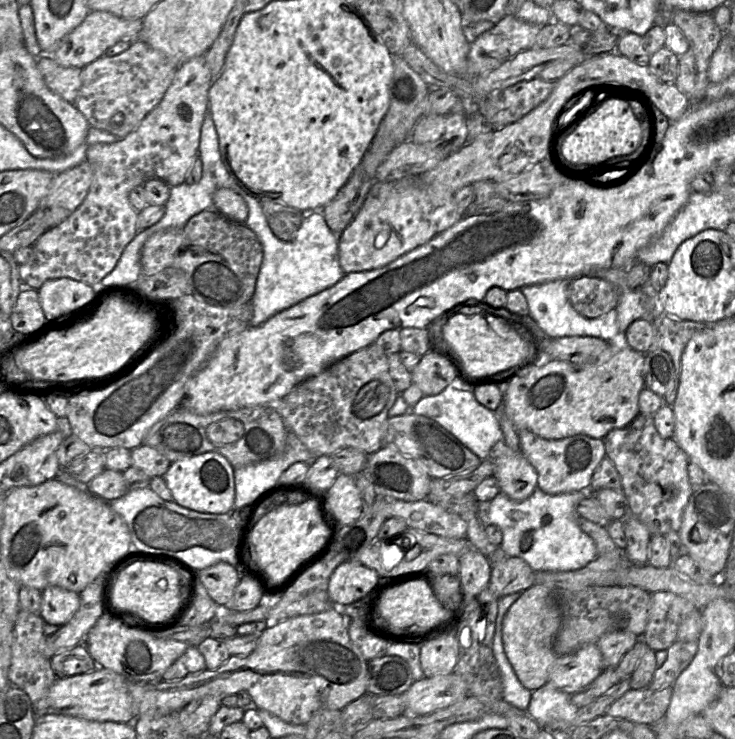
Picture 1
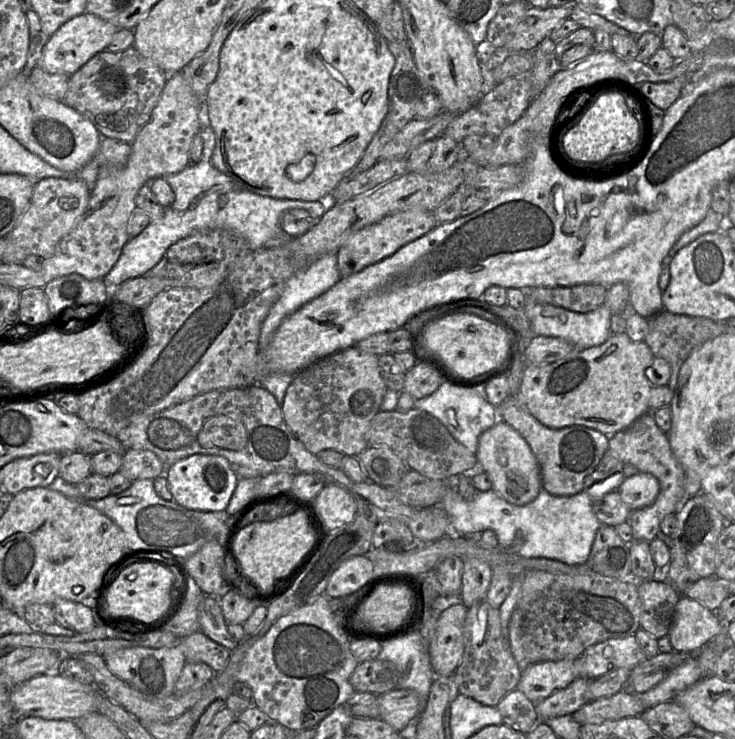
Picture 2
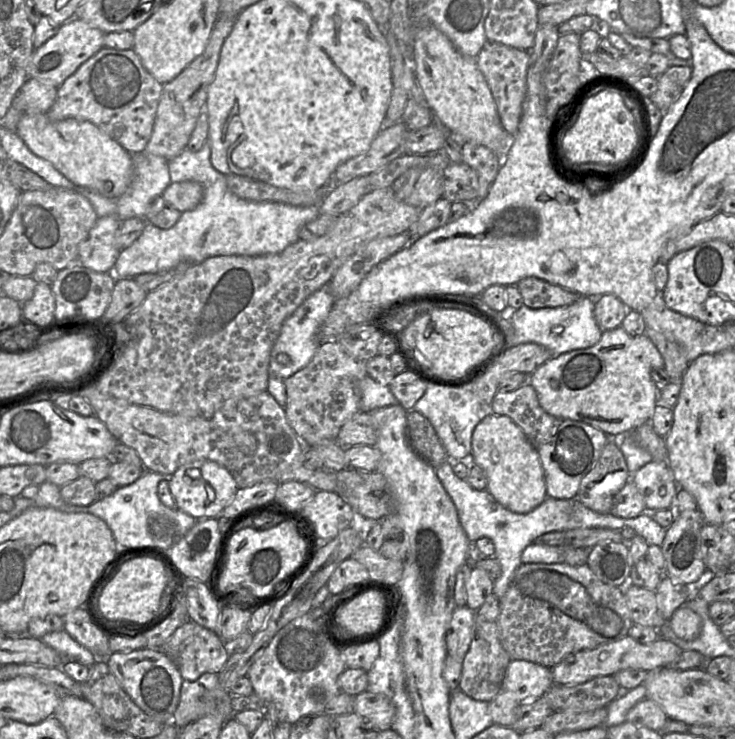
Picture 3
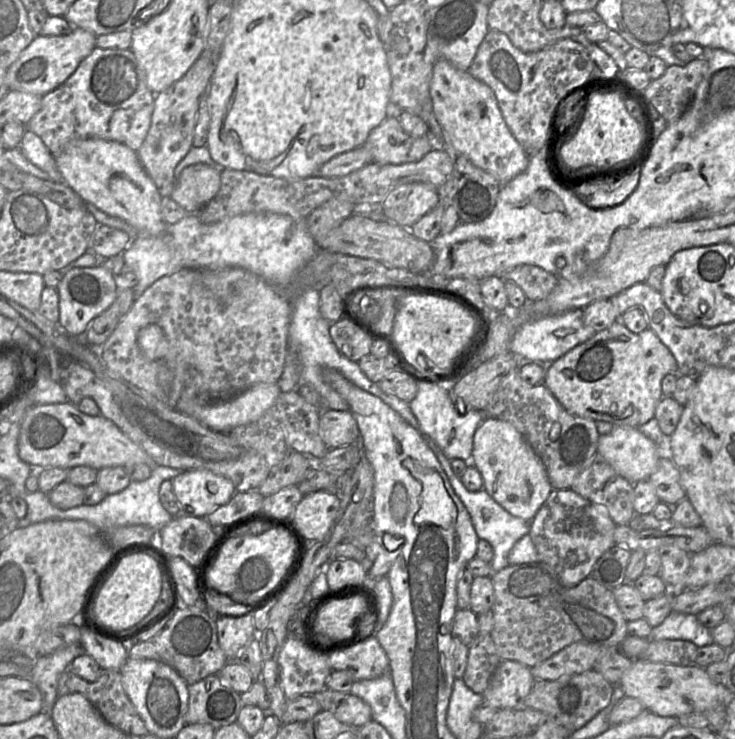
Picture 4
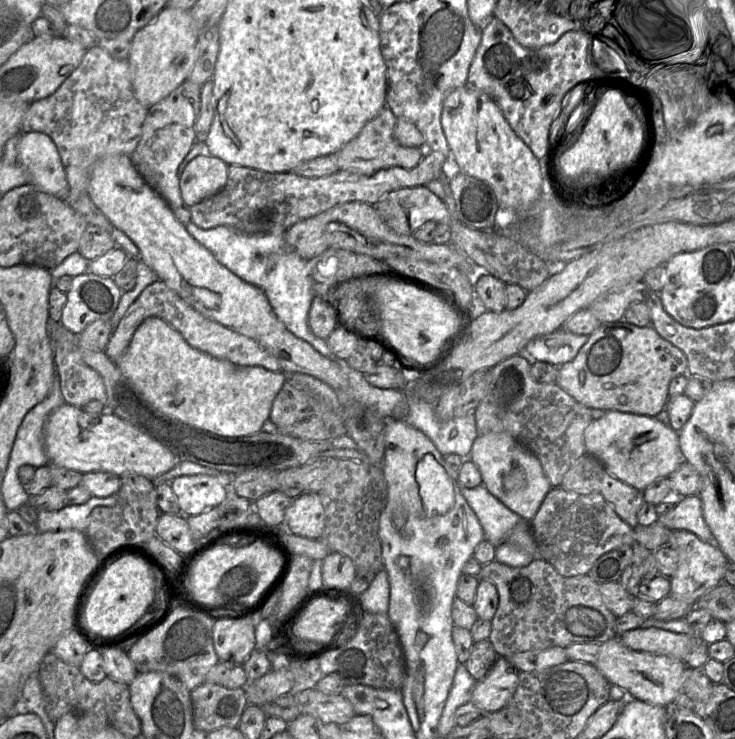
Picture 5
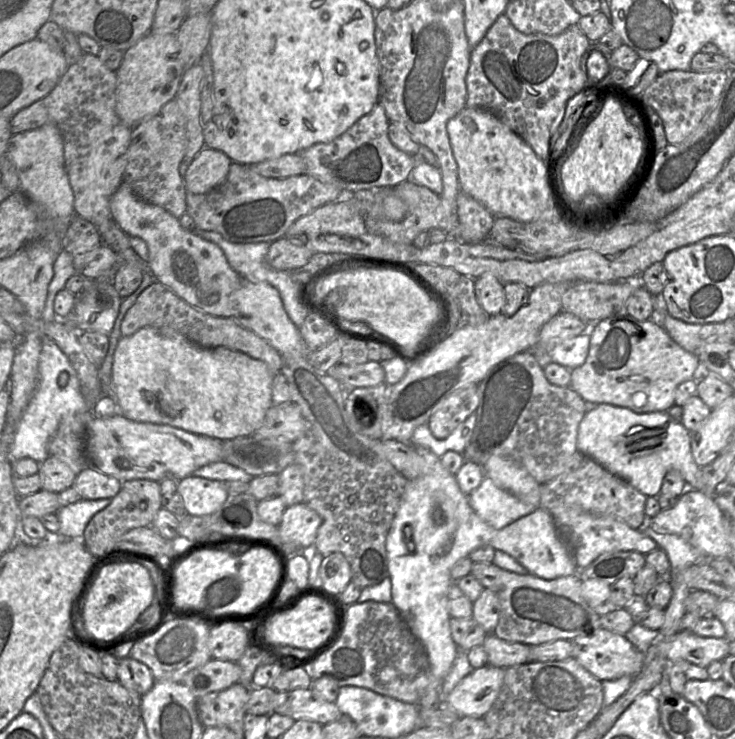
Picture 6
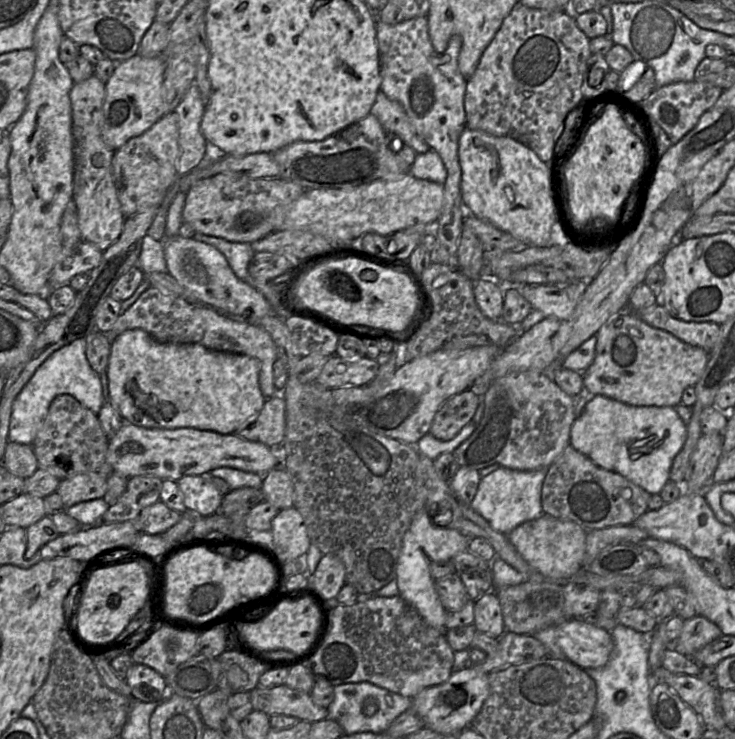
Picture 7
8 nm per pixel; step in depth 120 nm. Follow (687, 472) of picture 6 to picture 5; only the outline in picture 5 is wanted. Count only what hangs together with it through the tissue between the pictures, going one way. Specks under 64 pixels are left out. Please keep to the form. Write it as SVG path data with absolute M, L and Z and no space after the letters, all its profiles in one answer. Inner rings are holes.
M607 411L585 429L584 443L586 454L598 459L615 478L640 491L657 479L669 477L685 462L679 433L656 417Z

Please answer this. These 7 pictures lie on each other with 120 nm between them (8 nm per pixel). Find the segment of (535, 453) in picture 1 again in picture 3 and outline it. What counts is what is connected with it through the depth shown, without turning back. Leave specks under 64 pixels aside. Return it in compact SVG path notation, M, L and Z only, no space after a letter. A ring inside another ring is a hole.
M530 383L512 392L498 391L491 403L491 411L511 418L538 452L544 470L547 496L555 499L577 498L581 480L596 464L608 443L606 434L587 423L548 414L539 404L537 393Z

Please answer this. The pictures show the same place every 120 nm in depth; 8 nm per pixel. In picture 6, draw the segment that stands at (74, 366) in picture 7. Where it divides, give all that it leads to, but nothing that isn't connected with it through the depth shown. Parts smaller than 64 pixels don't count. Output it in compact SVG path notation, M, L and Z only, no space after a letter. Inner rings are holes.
M43 338L38 363L38 386L15 431L10 448L11 467L12 462L16 462L22 458L31 458L38 463L43 463L50 456L48 443L51 436L58 429L61 421L69 415L91 413L91 411L92 406L87 404L81 393L77 373L68 357L51 338ZM63 372L68 373L69 378L66 385L60 387L58 377Z

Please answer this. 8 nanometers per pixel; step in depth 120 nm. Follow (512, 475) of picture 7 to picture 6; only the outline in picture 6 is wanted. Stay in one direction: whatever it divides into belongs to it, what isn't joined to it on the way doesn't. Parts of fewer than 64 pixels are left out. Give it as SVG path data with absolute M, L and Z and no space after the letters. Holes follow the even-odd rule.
M487 476L468 499L477 515L495 529L502 529L538 509L499 488Z

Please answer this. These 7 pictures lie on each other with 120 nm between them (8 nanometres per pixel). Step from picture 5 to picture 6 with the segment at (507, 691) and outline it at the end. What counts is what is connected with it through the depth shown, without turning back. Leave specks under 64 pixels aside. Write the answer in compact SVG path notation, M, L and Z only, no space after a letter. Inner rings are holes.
M487 664L473 669L442 699L442 703L461 717L483 718L498 697L505 668Z

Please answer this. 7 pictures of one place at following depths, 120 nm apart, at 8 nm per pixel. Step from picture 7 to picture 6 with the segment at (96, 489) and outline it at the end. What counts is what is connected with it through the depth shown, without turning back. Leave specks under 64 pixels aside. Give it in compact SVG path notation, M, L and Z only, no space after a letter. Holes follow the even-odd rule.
M93 466L86 467L77 474L71 487L81 495L82 499L112 499L117 495L122 481L106 475Z

